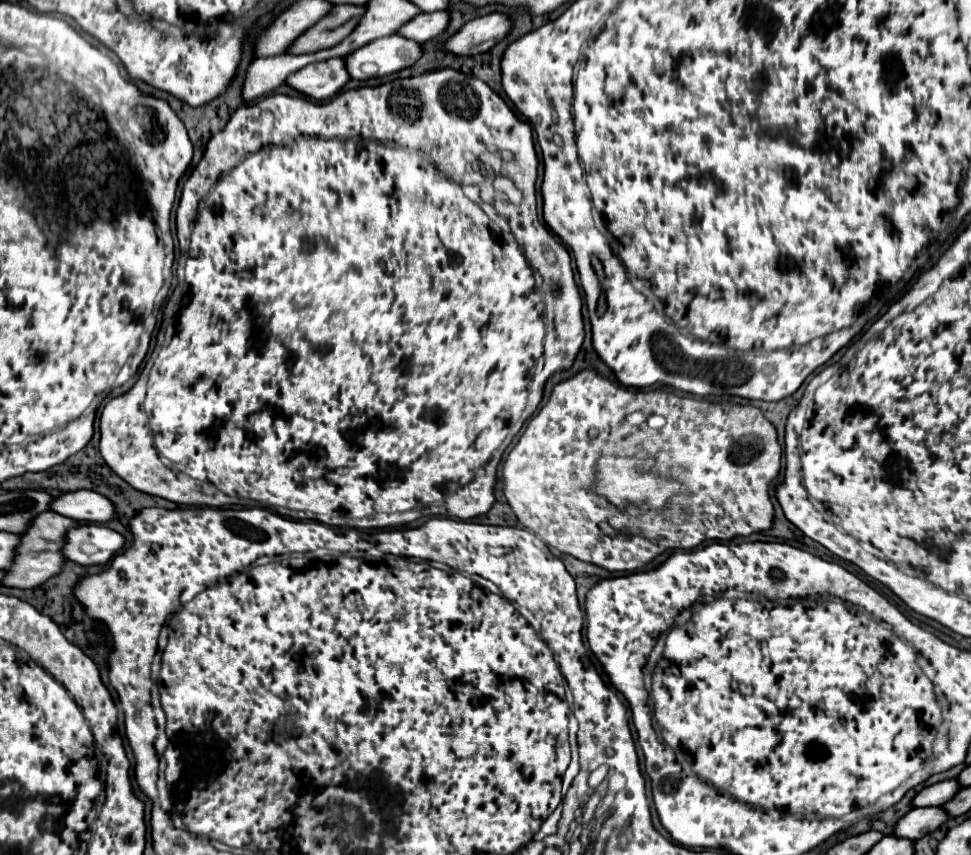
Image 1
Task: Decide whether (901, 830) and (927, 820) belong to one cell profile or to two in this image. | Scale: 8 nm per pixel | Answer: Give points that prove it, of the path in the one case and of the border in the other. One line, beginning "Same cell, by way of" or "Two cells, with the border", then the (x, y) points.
Same cell, by way of (914, 827)

